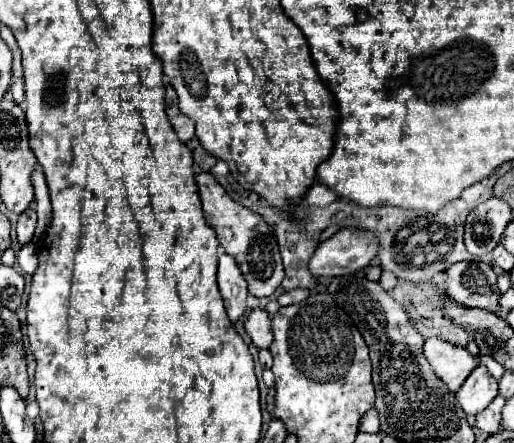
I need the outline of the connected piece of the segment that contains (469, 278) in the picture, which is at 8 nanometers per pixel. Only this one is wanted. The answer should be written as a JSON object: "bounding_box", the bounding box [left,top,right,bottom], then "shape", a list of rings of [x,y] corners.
{"bounding_box":[445,261,497,311],"shape":[[[459,261],[447,271],[445,295],[465,307],[483,307],[487,311],[497,311],[497,275],[487,263],[479,261]]]}

